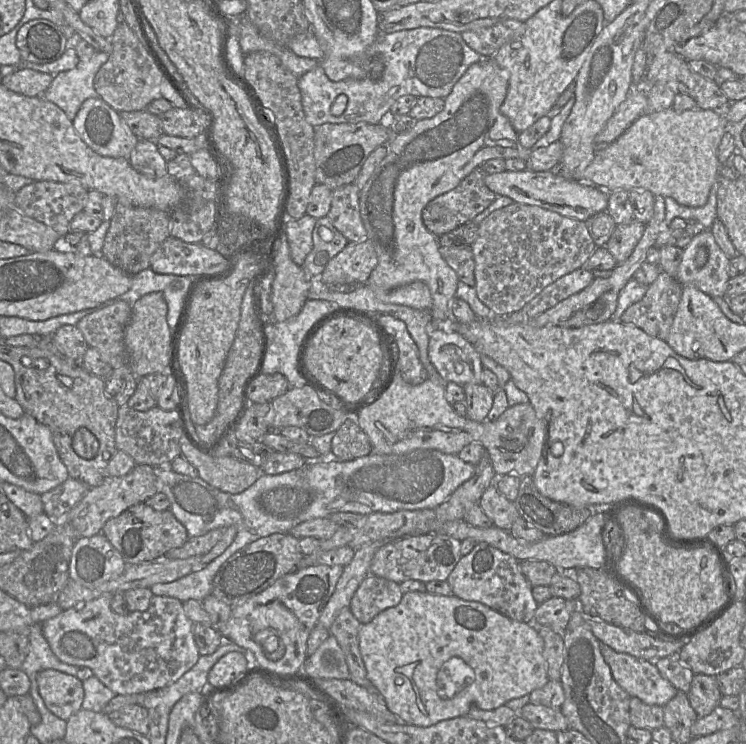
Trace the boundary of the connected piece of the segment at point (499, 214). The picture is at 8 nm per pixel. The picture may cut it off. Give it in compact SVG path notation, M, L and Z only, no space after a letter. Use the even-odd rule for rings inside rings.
M513 201L512 204L493 211L480 223L478 236L471 248L477 296L494 316L499 317L520 311L546 286L583 267L597 246L589 233L586 222L539 206Z

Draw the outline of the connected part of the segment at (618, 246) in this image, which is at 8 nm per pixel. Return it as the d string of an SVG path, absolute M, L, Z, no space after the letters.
M637 220L629 224L616 225L604 247L612 254L618 264L626 261L644 234L645 225Z

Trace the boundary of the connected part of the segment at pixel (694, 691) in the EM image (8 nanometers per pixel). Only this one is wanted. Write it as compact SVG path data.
M694 675L688 698L698 718L709 715L719 706L722 697L716 676Z

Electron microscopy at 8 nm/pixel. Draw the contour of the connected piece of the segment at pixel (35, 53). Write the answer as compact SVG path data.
M35 19L24 24L16 37L22 60L46 64L59 59L66 50L66 38L53 22Z

